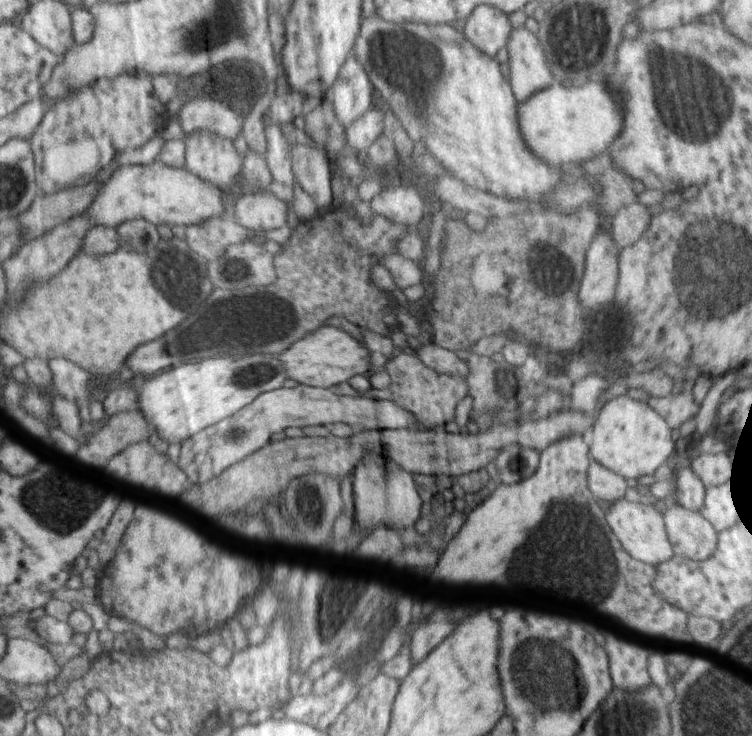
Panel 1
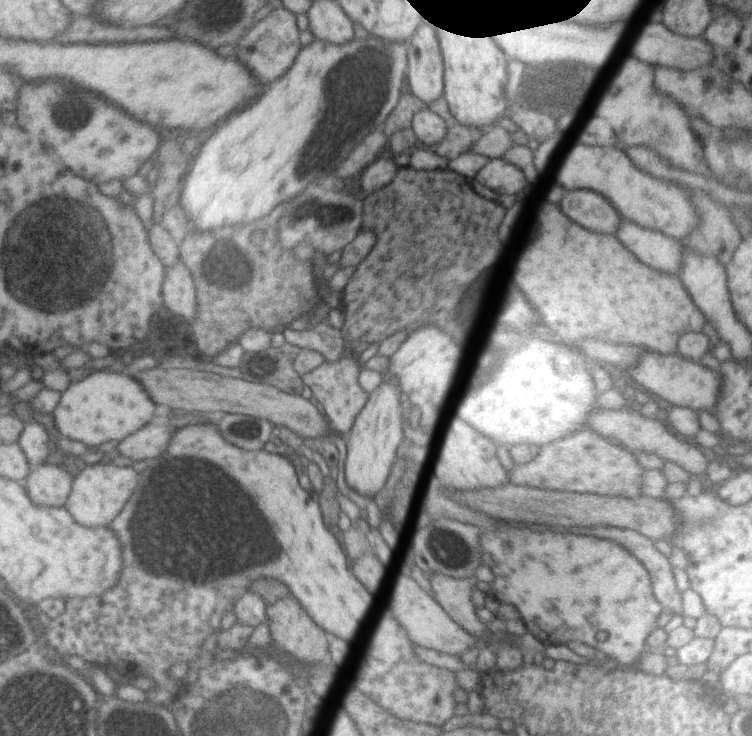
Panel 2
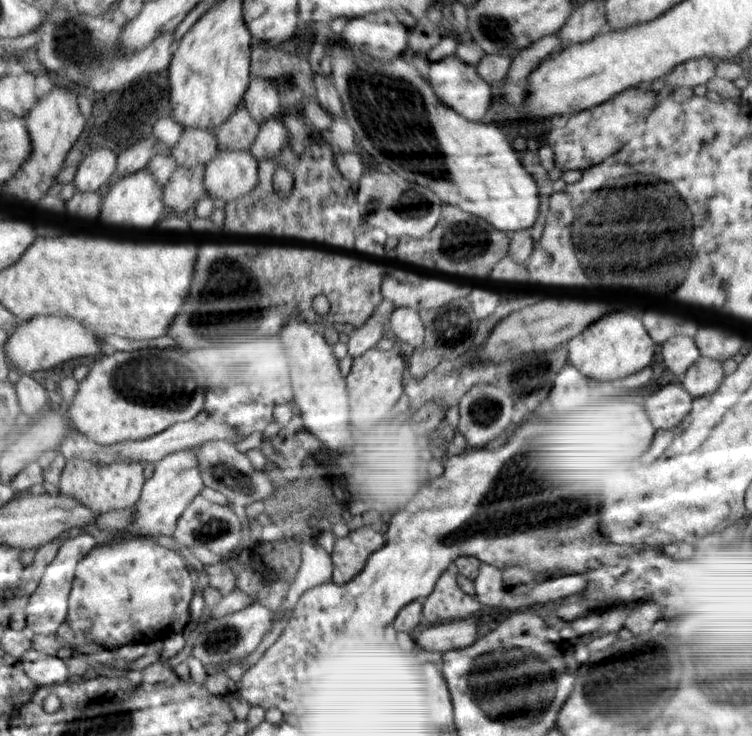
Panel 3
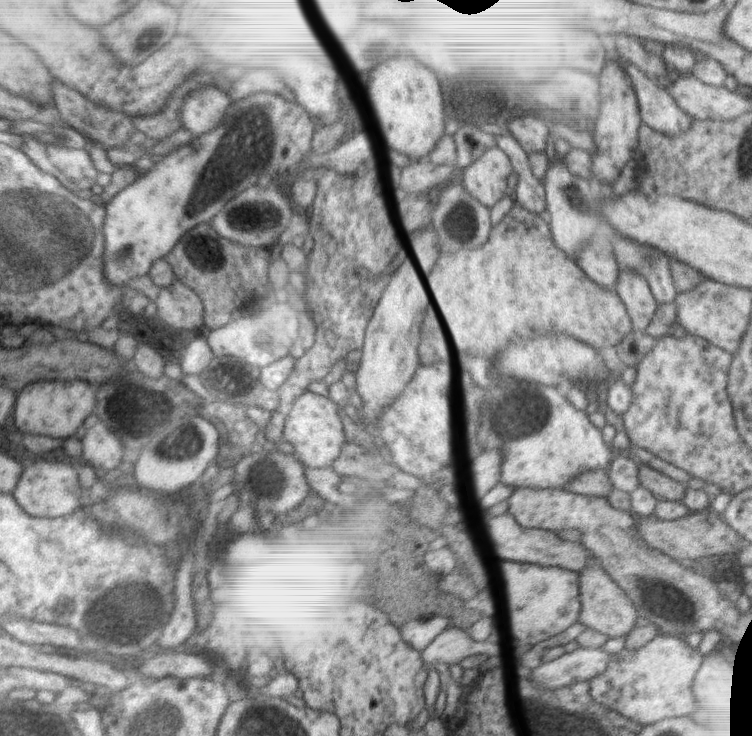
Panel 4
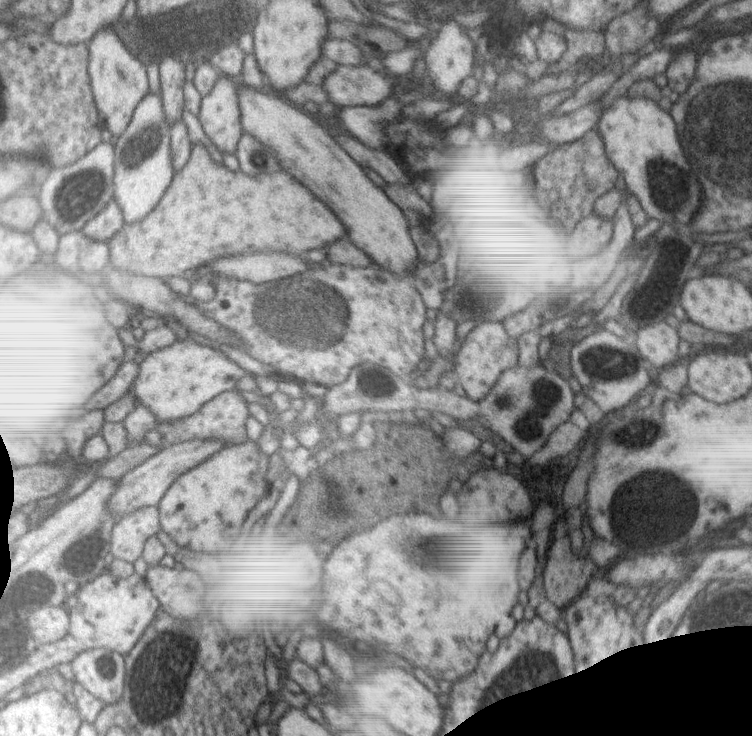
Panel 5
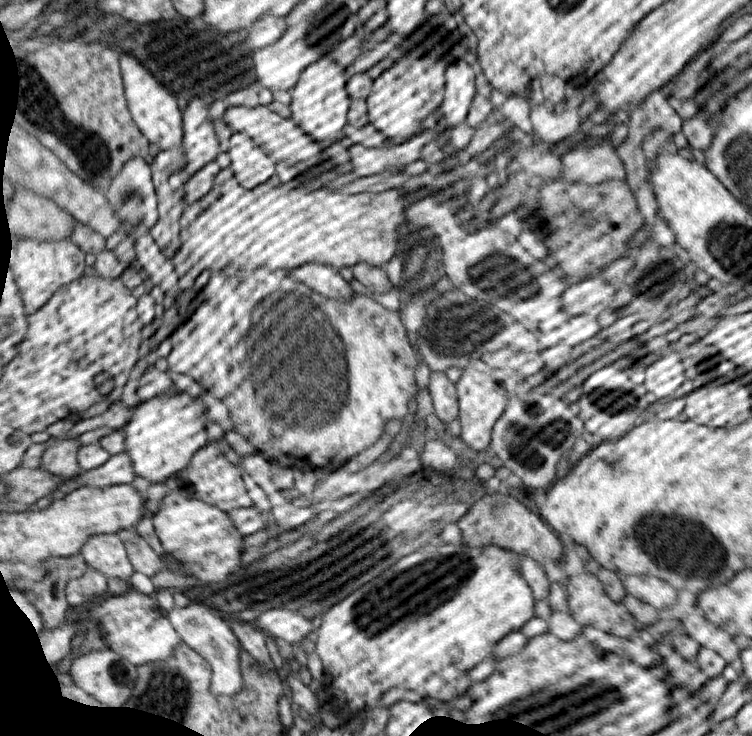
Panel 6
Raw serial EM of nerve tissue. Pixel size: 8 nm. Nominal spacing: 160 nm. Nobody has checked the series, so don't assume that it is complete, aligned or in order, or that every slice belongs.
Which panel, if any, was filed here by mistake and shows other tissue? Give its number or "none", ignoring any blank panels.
none

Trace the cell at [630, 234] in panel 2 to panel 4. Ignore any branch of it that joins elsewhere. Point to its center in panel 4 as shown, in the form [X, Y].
[633, 290]

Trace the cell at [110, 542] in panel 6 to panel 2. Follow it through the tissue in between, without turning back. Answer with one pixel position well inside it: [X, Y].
[665, 592]

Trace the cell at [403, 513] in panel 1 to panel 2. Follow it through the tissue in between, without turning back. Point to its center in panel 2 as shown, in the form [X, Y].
[377, 431]

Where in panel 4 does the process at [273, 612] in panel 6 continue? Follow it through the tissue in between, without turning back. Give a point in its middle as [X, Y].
[449, 647]

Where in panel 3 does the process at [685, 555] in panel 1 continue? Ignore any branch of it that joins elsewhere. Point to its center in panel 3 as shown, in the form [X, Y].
[668, 407]

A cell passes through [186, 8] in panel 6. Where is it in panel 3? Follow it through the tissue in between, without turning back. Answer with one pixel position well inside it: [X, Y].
[17, 93]

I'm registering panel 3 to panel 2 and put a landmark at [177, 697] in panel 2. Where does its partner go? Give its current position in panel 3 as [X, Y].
[569, 649]

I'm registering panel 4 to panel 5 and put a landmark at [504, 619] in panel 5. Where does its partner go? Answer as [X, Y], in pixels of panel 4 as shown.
[291, 679]

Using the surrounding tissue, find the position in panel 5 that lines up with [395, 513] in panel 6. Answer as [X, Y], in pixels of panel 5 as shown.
[392, 458]

